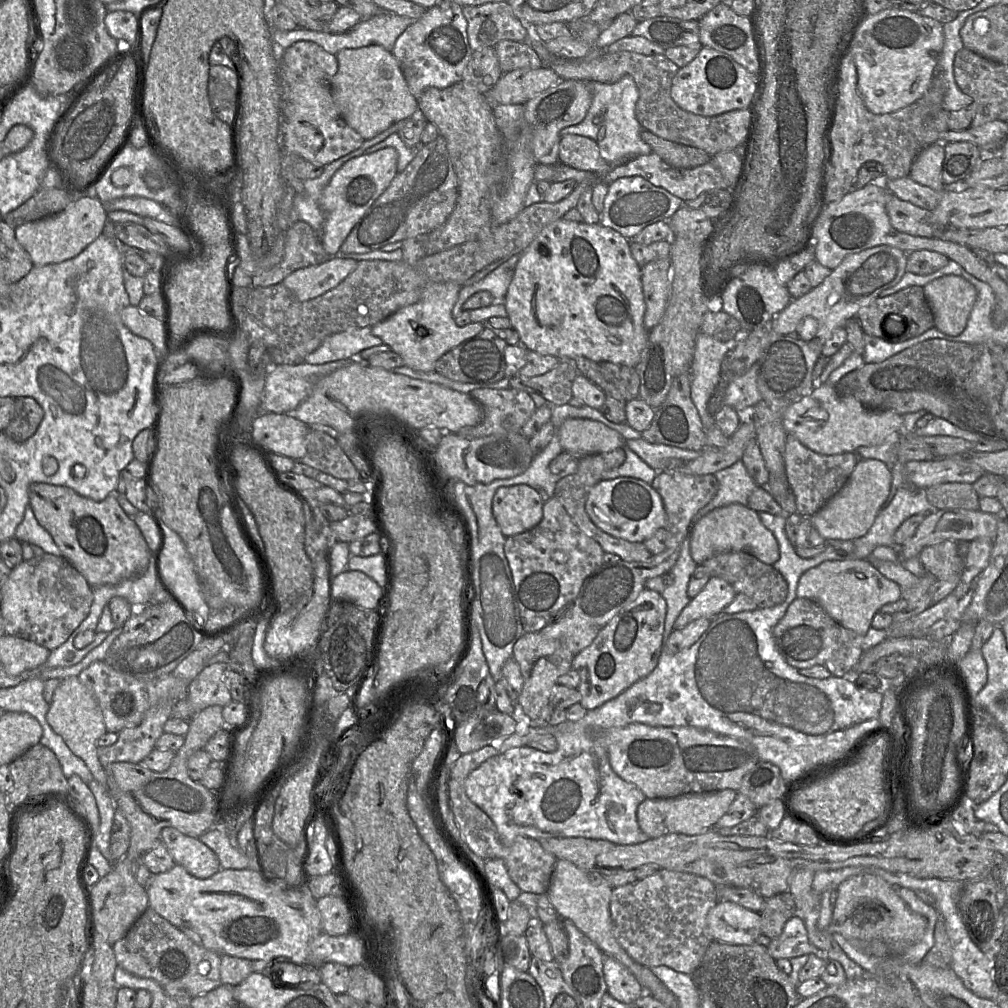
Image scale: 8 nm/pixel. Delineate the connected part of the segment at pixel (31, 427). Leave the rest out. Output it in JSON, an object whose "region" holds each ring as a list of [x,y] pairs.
{"region":[[[16,397],[12,418],[3,432],[15,442],[24,442],[36,432],[43,416],[43,409],[35,399]]]}

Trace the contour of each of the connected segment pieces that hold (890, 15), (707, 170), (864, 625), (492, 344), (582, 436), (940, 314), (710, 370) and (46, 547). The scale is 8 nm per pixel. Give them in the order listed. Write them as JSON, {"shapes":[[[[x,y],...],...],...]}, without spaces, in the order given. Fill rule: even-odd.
{"shapes":[[[[890,8],[866,15],[853,31],[850,47],[866,108],[876,115],[888,114],[921,100],[936,74],[943,46],[943,24],[919,12]]],[[[655,153],[641,155],[618,166],[601,176],[601,181],[610,184],[623,177],[641,176],[657,187],[662,187],[683,201],[692,201],[700,194],[713,189],[730,189],[721,172],[709,161],[706,164],[689,169],[678,169],[670,166]]],[[[867,559],[829,560],[801,575],[797,597],[814,601],[841,626],[864,637],[879,609],[901,598],[901,588],[882,575]]],[[[489,328],[483,329],[478,335],[459,344],[442,355],[436,362],[435,371],[454,381],[478,384],[487,387],[505,377],[504,350],[506,341],[499,338]]],[[[568,418],[560,426],[562,450],[576,459],[623,448],[626,440],[605,424],[584,418]]],[[[943,275],[923,289],[935,327],[950,336],[961,334],[977,298],[975,287],[960,276]]],[[[699,332],[695,341],[695,352],[690,367],[691,399],[698,410],[705,430],[715,425],[715,417],[708,410],[708,402],[719,385],[722,361],[734,342],[721,342]]],[[[27,505],[24,517],[15,531],[15,538],[41,547],[46,553],[61,556],[62,552],[55,544],[51,535],[38,523],[30,505]]]]}

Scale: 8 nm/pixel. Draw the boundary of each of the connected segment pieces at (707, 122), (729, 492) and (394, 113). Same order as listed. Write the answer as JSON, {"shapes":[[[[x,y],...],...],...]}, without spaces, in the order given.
{"shapes":[[[[629,51],[602,54],[614,54],[614,56],[609,55],[607,60],[593,64],[555,58],[558,63],[552,69],[562,80],[584,82],[614,83],[629,75],[638,88],[639,98],[635,114],[643,129],[665,140],[701,149],[711,157],[719,152],[734,151],[741,145],[742,149],[744,148],[753,121],[750,109],[731,110],[711,117],[693,114],[680,108],[671,97],[672,79],[679,67],[664,54],[647,56]]],[[[742,460],[737,461],[730,467],[717,471],[714,475],[719,483],[718,492],[715,497],[692,518],[692,525],[716,508],[732,503],[748,505],[750,494],[758,487],[748,474]]],[[[383,46],[343,49],[336,57],[338,71],[332,79],[333,100],[343,119],[365,140],[419,112],[418,98],[410,92],[397,59]]]]}

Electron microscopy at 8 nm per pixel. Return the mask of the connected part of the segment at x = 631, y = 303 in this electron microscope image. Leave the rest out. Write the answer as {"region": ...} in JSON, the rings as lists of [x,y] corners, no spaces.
{"region":[[[559,219],[545,226],[535,237],[531,244],[519,255],[519,260],[514,270],[513,278],[503,300],[507,317],[511,326],[517,331],[520,343],[530,351],[541,355],[552,355],[563,360],[574,360],[585,357],[597,362],[612,362],[628,367],[635,367],[646,347],[649,331],[644,326],[646,304],[644,300],[641,267],[633,258],[630,251],[630,241],[620,233],[601,224],[585,224]]]}

